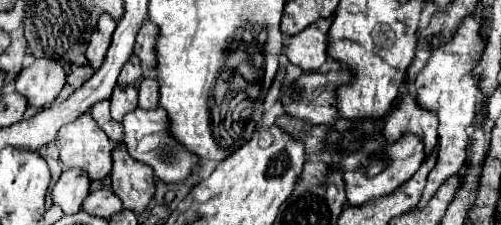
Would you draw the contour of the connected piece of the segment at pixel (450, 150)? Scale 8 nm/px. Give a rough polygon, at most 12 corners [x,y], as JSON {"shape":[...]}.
{"shape":[[466,17],[414,81],[438,117],[438,157],[420,209],[466,161],[482,57],[480,21]]}

